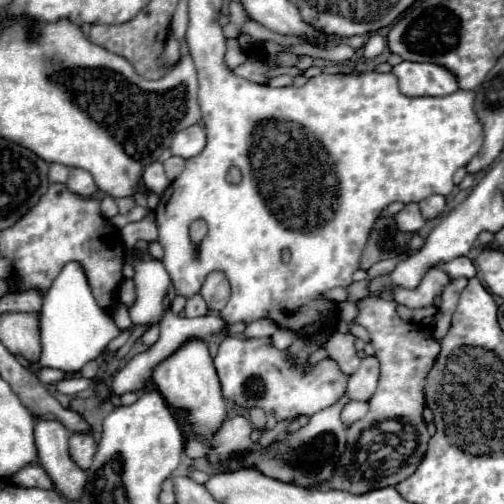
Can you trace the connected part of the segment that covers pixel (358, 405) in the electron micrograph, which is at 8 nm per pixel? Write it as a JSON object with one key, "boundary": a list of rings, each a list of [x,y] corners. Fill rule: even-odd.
{"boundary":[[[354,401],[354,403],[346,405],[346,409],[342,411],[342,421],[344,421],[344,425],[350,427],[350,425],[356,423],[358,419],[362,419],[362,417],[366,415],[366,411],[368,411],[368,403],[364,403],[364,401]]]}

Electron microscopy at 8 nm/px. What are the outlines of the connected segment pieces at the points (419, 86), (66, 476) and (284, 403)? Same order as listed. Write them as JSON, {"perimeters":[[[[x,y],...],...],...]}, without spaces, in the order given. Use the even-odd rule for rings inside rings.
{"perimeters":[[[[402,61],[392,67],[392,73],[398,77],[400,91],[408,97],[442,97],[458,89],[458,81],[454,81],[440,65]]],[[[36,417],[34,437],[40,463],[54,481],[54,487],[64,497],[78,499],[78,493],[82,493],[82,485],[86,483],[86,473],[68,453],[70,431],[60,421]]],[[[228,335],[218,347],[214,365],[222,383],[222,393],[236,405],[250,409],[262,407],[266,413],[276,413],[278,419],[290,419],[296,415],[318,413],[342,397],[348,377],[338,369],[338,365],[328,357],[316,365],[310,375],[304,375],[302,367],[292,367],[284,351],[274,349],[268,339],[244,339]]]]}

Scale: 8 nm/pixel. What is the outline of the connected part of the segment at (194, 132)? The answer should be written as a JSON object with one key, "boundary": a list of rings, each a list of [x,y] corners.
{"boundary":[[[192,125],[192,127],[186,127],[180,133],[176,133],[176,137],[170,145],[170,151],[172,151],[172,155],[190,159],[190,157],[198,155],[204,149],[204,145],[206,145],[204,127],[202,125]]]}

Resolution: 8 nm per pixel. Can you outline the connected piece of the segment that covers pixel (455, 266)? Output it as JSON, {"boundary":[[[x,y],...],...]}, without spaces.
{"boundary":[[[456,257],[456,259],[448,261],[448,263],[440,263],[438,267],[442,271],[446,271],[450,279],[460,279],[460,277],[470,279],[470,277],[476,275],[476,269],[474,269],[474,265],[472,265],[472,261],[468,257]]]}

